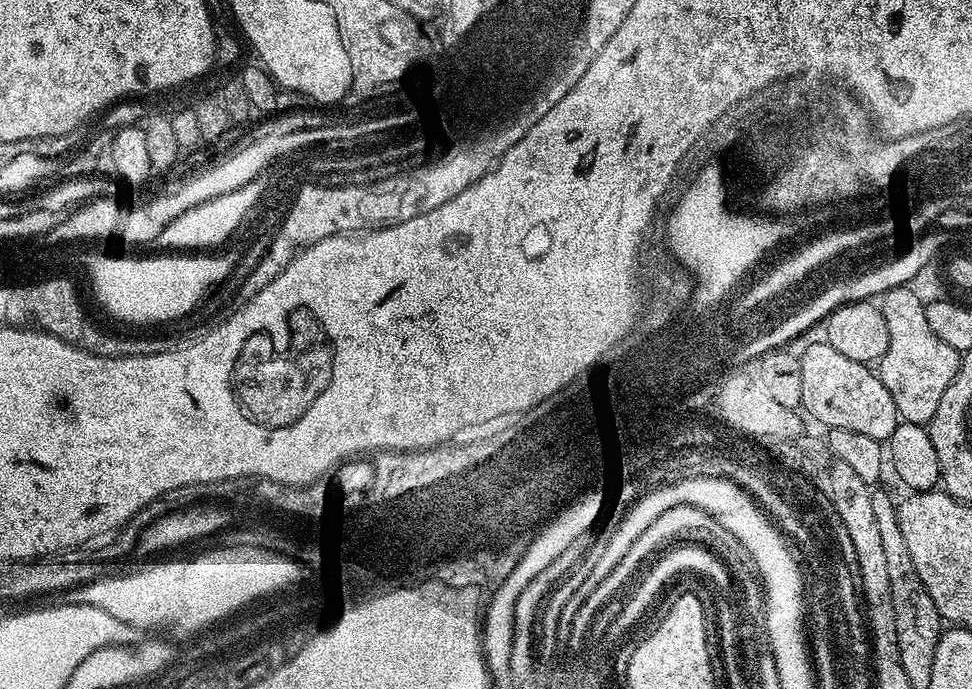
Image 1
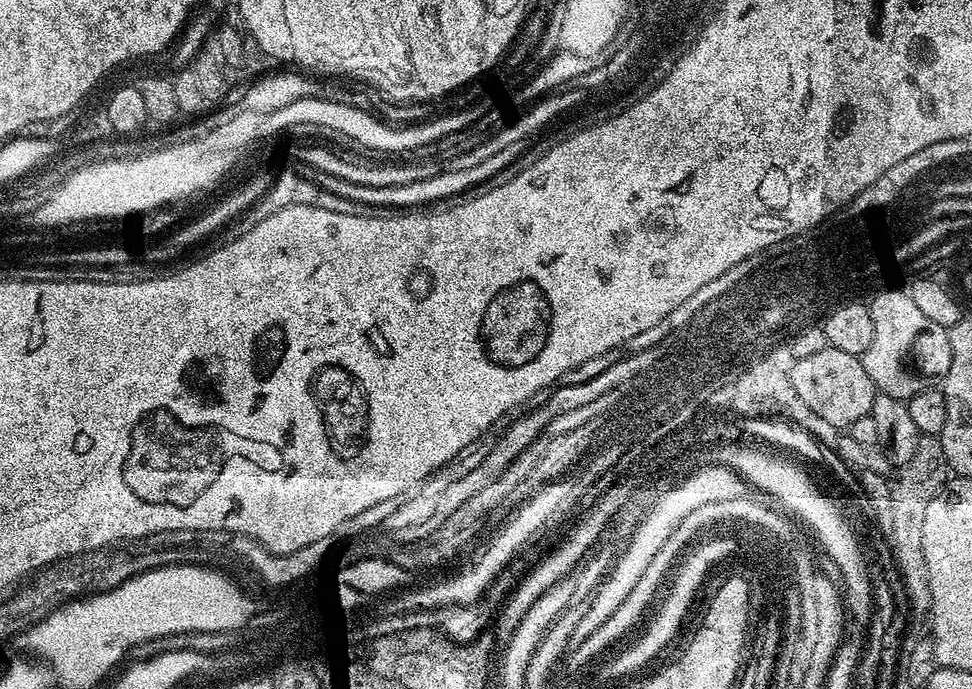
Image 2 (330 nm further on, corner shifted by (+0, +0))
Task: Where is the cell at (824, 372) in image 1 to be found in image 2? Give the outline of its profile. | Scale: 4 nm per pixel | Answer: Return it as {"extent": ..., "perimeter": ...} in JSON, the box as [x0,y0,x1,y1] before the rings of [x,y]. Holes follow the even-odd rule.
{"extent":[791,347,878,430],"perimeter":[[[826,347],[810,357],[795,361],[791,381],[794,394],[798,394],[798,398],[802,398],[802,402],[806,402],[806,406],[810,406],[818,418],[830,422],[839,430],[847,429],[848,425],[858,422],[858,418],[869,415],[878,395],[874,382],[870,382],[870,374],[866,374],[863,359],[837,348]]]}

